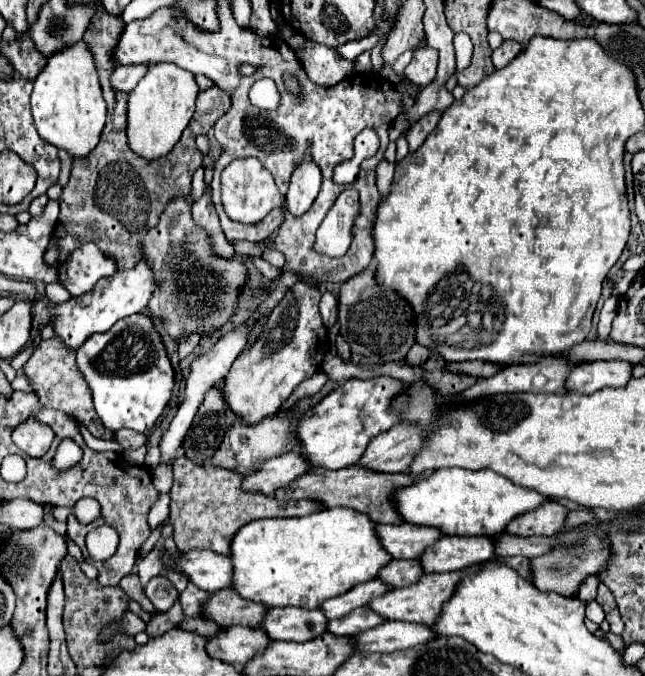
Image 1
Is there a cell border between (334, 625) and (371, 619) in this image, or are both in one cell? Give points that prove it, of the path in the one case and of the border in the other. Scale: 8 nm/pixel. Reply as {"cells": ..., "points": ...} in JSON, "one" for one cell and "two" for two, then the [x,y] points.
{"cells":"one","points":[[335,629],[347,626],[361,623]]}

